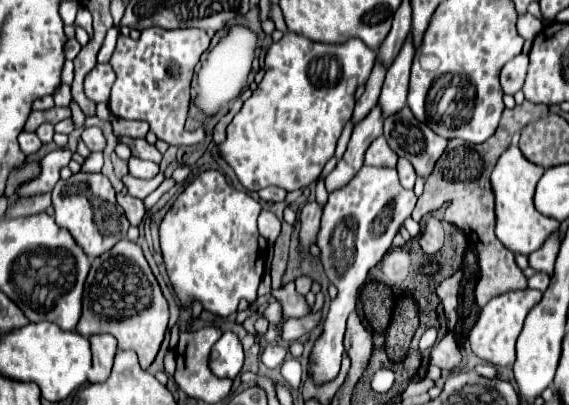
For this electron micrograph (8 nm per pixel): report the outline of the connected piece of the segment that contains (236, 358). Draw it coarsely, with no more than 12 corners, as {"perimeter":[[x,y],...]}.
{"perimeter":[[233,332],[213,346],[209,368],[217,378],[235,378],[243,348]]}

